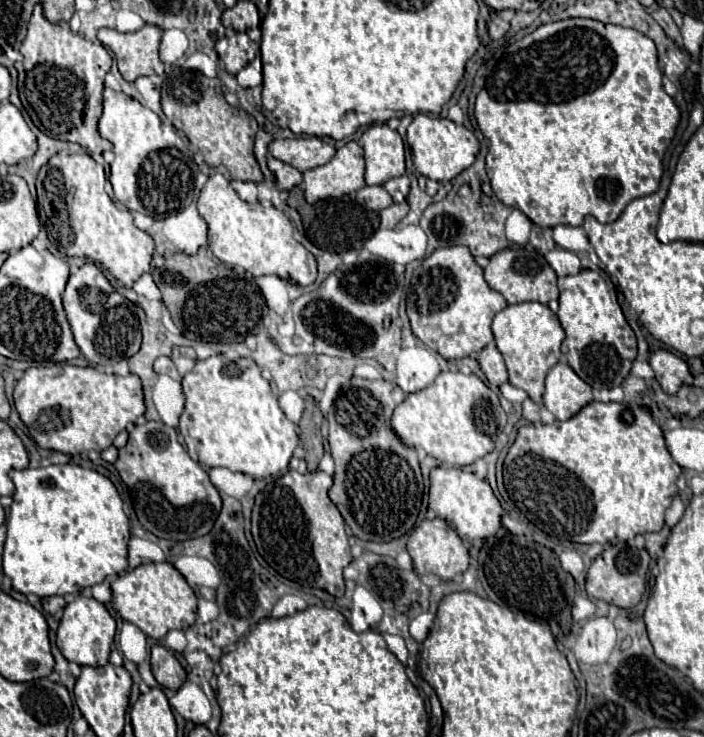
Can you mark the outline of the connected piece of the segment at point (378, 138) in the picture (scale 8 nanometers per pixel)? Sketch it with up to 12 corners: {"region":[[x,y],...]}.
{"region":[[372,124],[358,140],[366,184],[406,172],[405,145],[388,124]]}

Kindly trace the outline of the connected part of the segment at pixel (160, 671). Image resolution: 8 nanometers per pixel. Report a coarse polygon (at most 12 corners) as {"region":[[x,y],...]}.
{"region":[[152,646],[152,674],[160,686],[178,690],[186,670],[170,650]]}

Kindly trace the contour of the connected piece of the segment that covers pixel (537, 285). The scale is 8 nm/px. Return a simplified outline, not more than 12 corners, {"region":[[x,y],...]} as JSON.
{"region":[[506,248],[484,278],[508,304],[558,298],[556,272],[536,250]]}

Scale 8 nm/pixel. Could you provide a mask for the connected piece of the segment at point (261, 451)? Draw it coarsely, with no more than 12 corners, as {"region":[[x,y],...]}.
{"region":[[250,358],[184,374],[178,430],[220,492],[288,470],[296,424]]}

